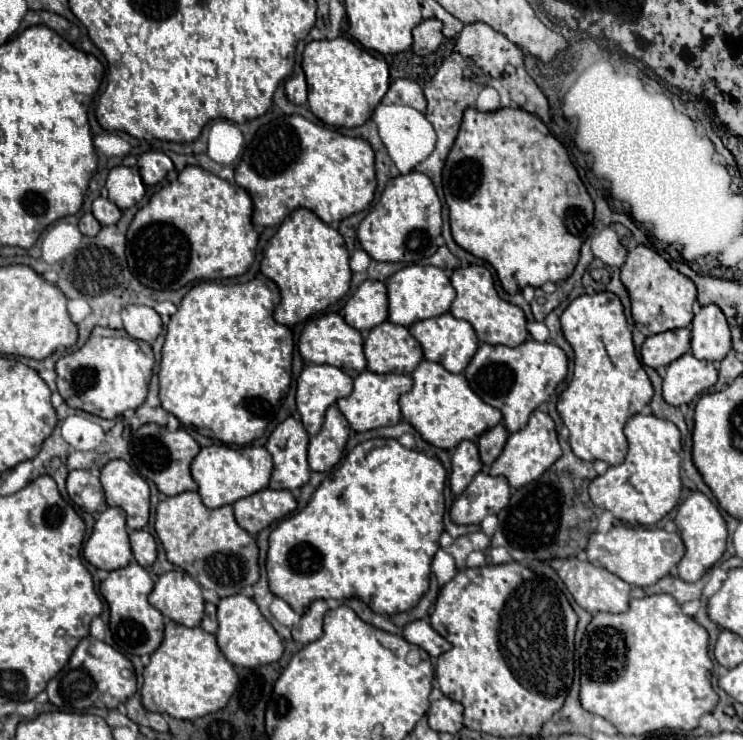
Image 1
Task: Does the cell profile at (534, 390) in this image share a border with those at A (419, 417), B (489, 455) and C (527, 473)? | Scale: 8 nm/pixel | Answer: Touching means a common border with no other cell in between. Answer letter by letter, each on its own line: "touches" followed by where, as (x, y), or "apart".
A: touches (483, 399)
B: touches (506, 427)
C: touches (525, 423)

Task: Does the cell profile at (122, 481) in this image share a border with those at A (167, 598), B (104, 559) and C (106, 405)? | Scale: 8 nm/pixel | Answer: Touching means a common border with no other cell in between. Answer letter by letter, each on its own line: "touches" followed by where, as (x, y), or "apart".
A: apart
B: touches (125, 514)
C: apart

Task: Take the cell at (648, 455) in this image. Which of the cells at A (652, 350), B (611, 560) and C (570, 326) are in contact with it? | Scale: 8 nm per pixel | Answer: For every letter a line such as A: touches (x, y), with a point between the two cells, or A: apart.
A: apart
B: touches (635, 526)
C: touches (625, 436)

